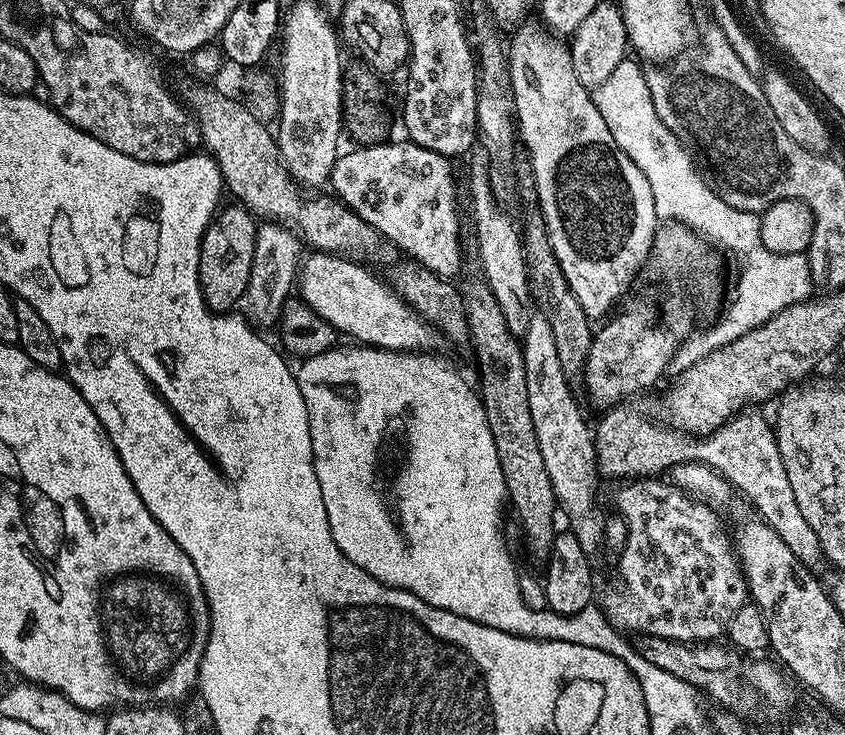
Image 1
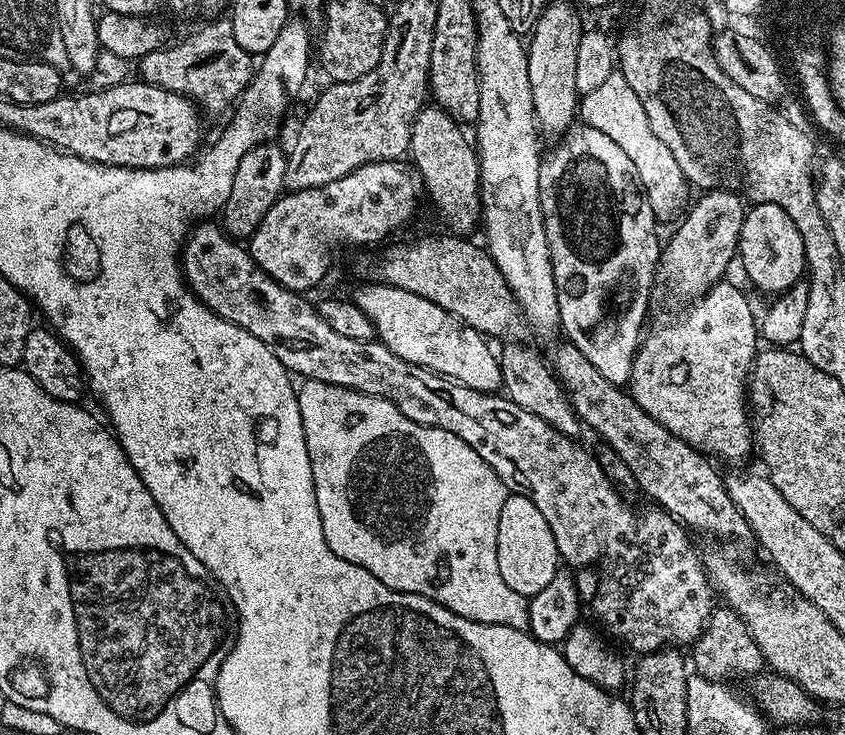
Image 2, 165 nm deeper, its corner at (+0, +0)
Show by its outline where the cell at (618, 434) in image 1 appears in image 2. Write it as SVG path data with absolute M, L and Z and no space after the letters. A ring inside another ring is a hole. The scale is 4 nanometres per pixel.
M726 283L713 285L703 297L689 303L686 312L658 325L643 337L632 363L628 393L640 409L690 447L712 458L744 460L754 452L746 389L748 373L752 371L758 351L758 316L752 313L752 304L744 297L743 290Z

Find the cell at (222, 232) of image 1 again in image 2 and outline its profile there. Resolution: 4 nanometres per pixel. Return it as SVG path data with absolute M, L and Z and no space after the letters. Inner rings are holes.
M276 142L255 144L253 148L246 150L246 154L242 154L242 162L238 162L238 170L234 174L234 186L230 186L230 198L226 198L222 209L222 227L229 236L244 242L259 233L256 231L266 221L266 210L270 210L270 206L274 206L274 202L285 191L287 169L285 149L280 149Z

